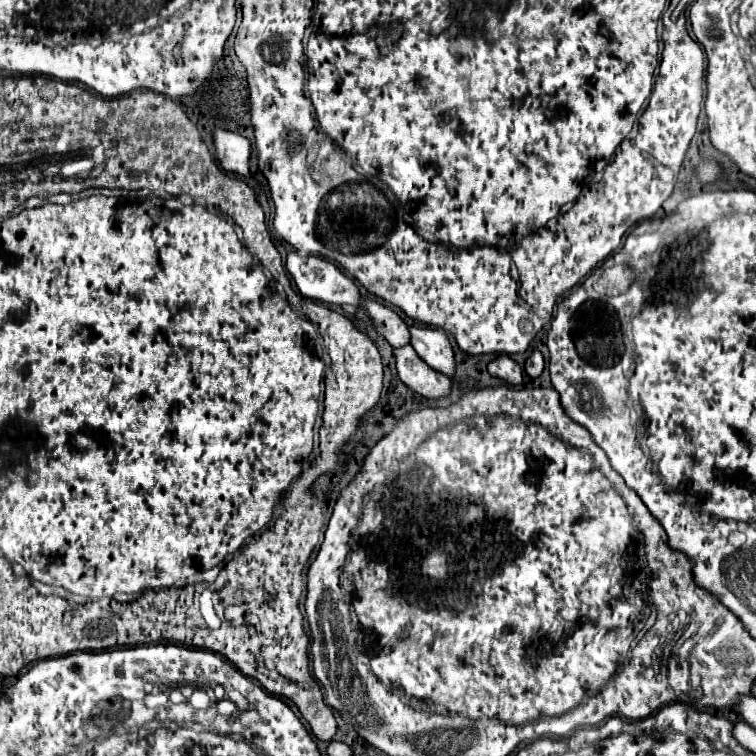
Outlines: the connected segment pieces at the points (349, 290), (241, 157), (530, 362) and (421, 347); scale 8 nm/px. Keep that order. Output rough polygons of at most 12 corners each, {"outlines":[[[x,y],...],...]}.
{"outlines":[[[292,251],[300,295],[358,307],[358,287],[330,259]],[[212,129],[226,171],[248,175],[250,143],[228,129]],[[538,349],[526,359],[524,369],[530,377],[538,377],[544,359]],[[412,325],[410,345],[436,371],[454,375],[442,329]]]}

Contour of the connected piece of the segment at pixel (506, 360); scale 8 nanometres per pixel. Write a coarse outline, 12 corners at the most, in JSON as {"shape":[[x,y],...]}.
{"shape":[[508,355],[488,363],[488,373],[510,385],[522,383],[522,369]]}

